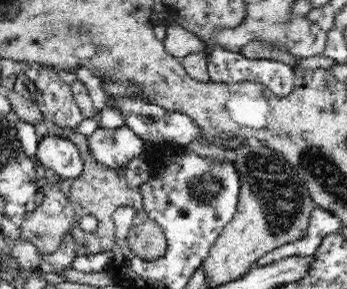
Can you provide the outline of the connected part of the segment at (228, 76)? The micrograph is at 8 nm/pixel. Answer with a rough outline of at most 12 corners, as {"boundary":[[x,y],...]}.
{"boundary":[[216,46],[206,57],[211,82],[256,82],[279,97],[295,88],[295,70]]}

